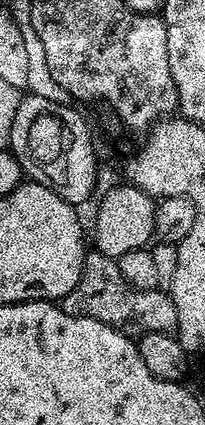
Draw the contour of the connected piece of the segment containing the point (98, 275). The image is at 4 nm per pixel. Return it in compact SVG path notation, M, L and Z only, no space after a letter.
M85 252L82 275L74 291L62 299L62 308L75 317L98 319L98 323L106 323L106 327L114 327L119 333L126 333L133 339L138 339L144 333L175 334L178 311L171 296L160 289L138 291L130 287L130 283L122 279L122 271L118 271L116 263L117 258L107 257L104 253Z

